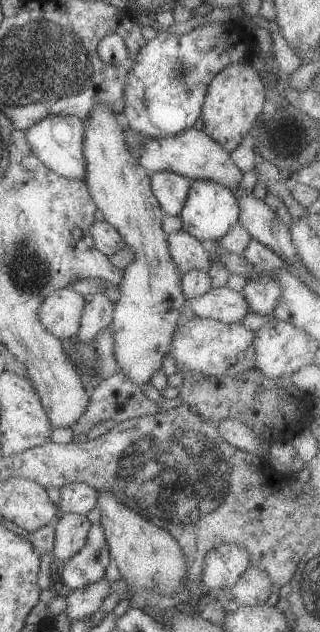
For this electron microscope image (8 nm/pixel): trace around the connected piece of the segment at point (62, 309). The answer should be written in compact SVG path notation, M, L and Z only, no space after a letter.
M68 286L52 291L38 307L38 322L58 340L74 337L80 328L83 295Z

